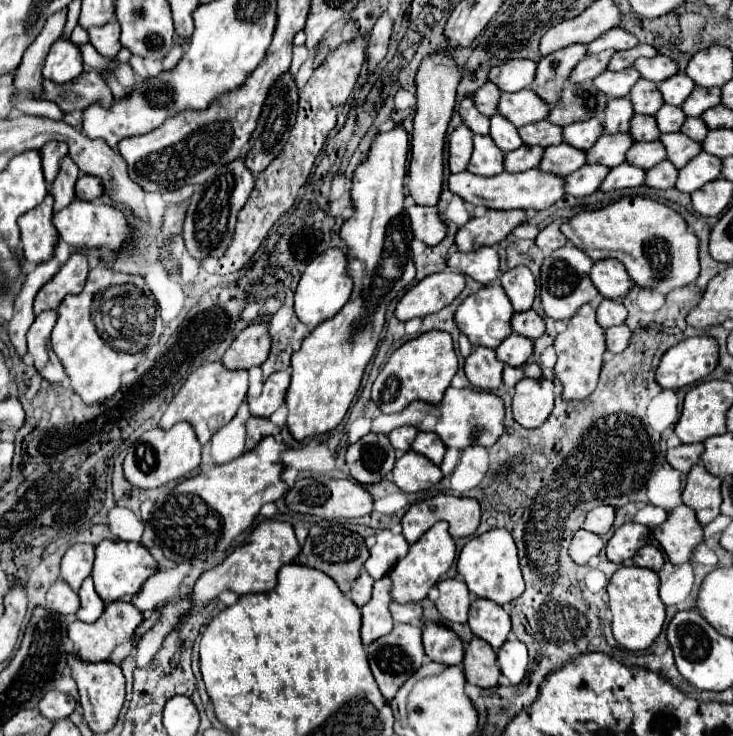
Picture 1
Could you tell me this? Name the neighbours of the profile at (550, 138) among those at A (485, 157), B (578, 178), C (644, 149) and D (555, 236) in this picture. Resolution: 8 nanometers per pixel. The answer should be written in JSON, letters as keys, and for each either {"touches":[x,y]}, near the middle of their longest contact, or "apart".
{"A":"apart","B":"apart","C":"apart","D":"apart"}

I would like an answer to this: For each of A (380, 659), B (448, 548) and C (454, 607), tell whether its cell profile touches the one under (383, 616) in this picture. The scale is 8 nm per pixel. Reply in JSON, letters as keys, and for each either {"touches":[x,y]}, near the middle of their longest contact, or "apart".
{"A":{"touches":[381,636]},"B":{"touches":[390,586]},"C":"apart"}

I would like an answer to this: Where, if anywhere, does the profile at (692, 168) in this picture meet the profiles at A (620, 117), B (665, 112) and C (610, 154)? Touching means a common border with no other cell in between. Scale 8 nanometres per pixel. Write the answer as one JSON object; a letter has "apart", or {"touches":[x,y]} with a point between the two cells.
{"A":"apart","B":"apart","C":"apart"}

